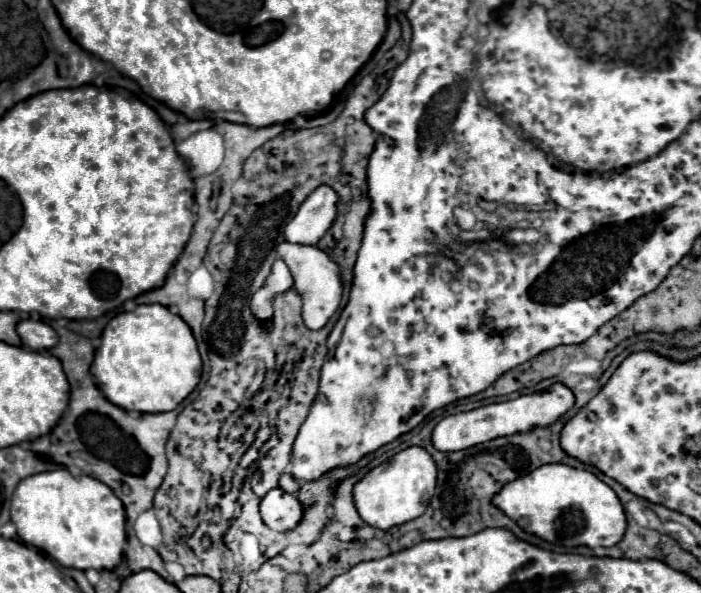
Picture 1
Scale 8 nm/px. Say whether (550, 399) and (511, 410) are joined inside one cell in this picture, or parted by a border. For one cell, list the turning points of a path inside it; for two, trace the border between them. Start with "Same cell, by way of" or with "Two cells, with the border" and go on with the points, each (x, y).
Same cell, by way of (530, 412)

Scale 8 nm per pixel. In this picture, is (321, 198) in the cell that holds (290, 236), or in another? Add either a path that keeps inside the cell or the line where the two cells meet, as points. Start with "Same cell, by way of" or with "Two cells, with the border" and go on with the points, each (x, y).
Same cell, by way of (303, 214)

